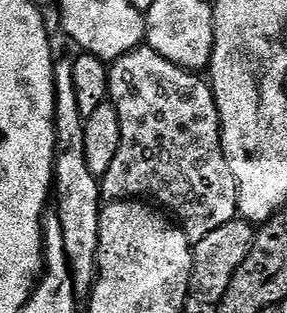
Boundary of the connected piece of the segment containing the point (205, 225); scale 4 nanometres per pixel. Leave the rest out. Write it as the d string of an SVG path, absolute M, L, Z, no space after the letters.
M146 44L111 63L108 67L108 101L118 112L122 140L110 168L106 168L100 178L100 192L105 199L151 200L175 219L193 244L210 236L214 228L222 228L222 224L231 222L238 214L236 181L222 152L218 108L211 85L200 78L203 77L197 71L166 60L166 56L154 52Z

